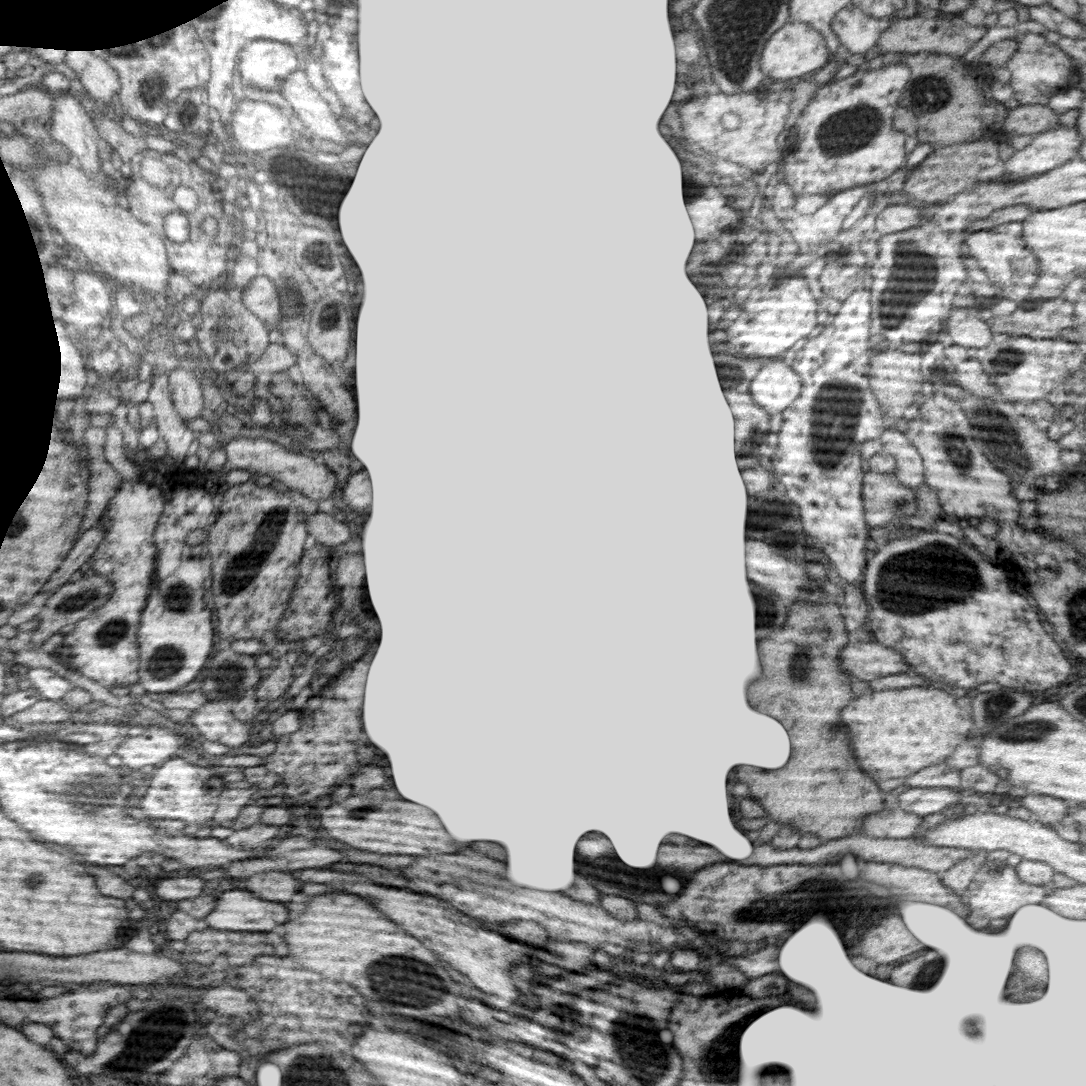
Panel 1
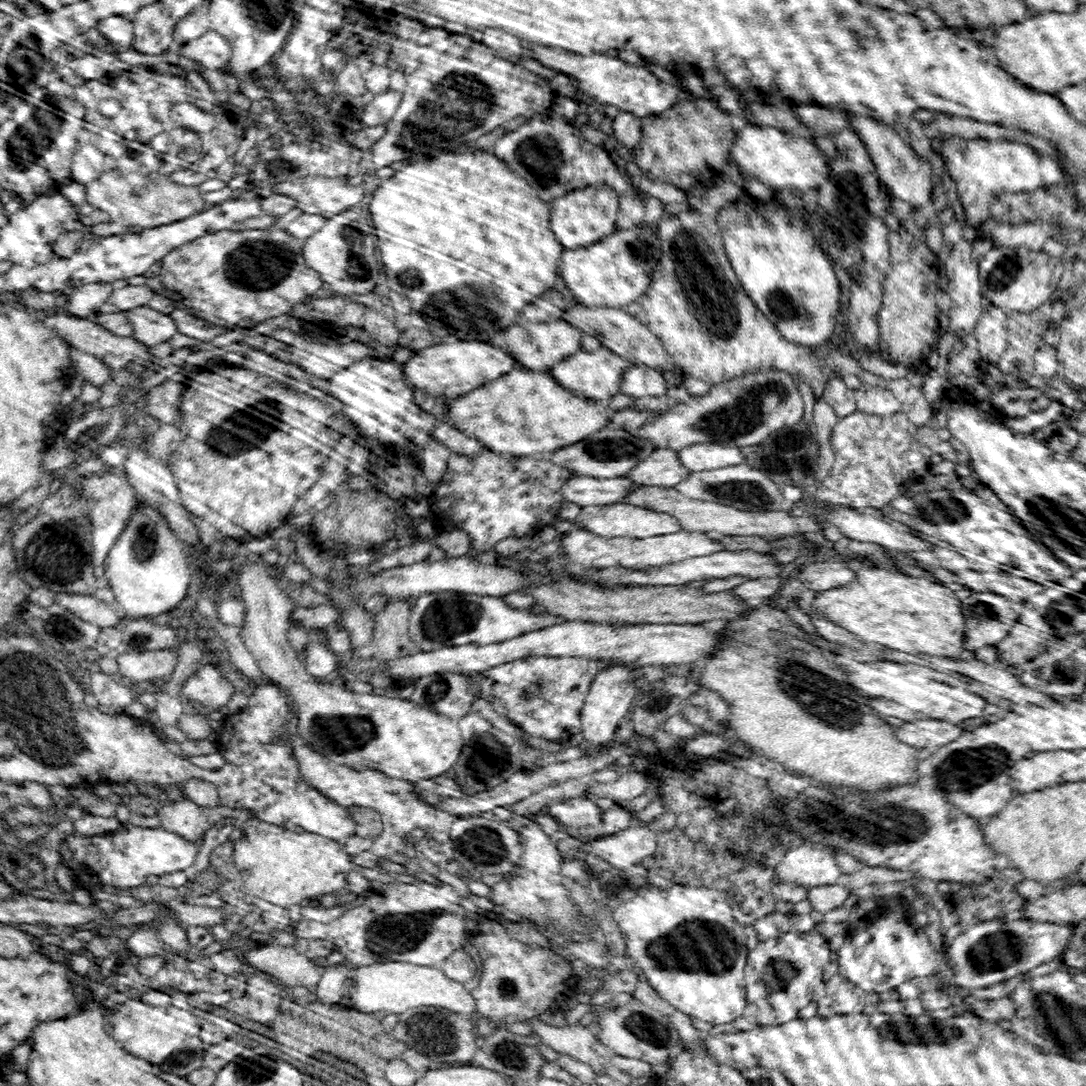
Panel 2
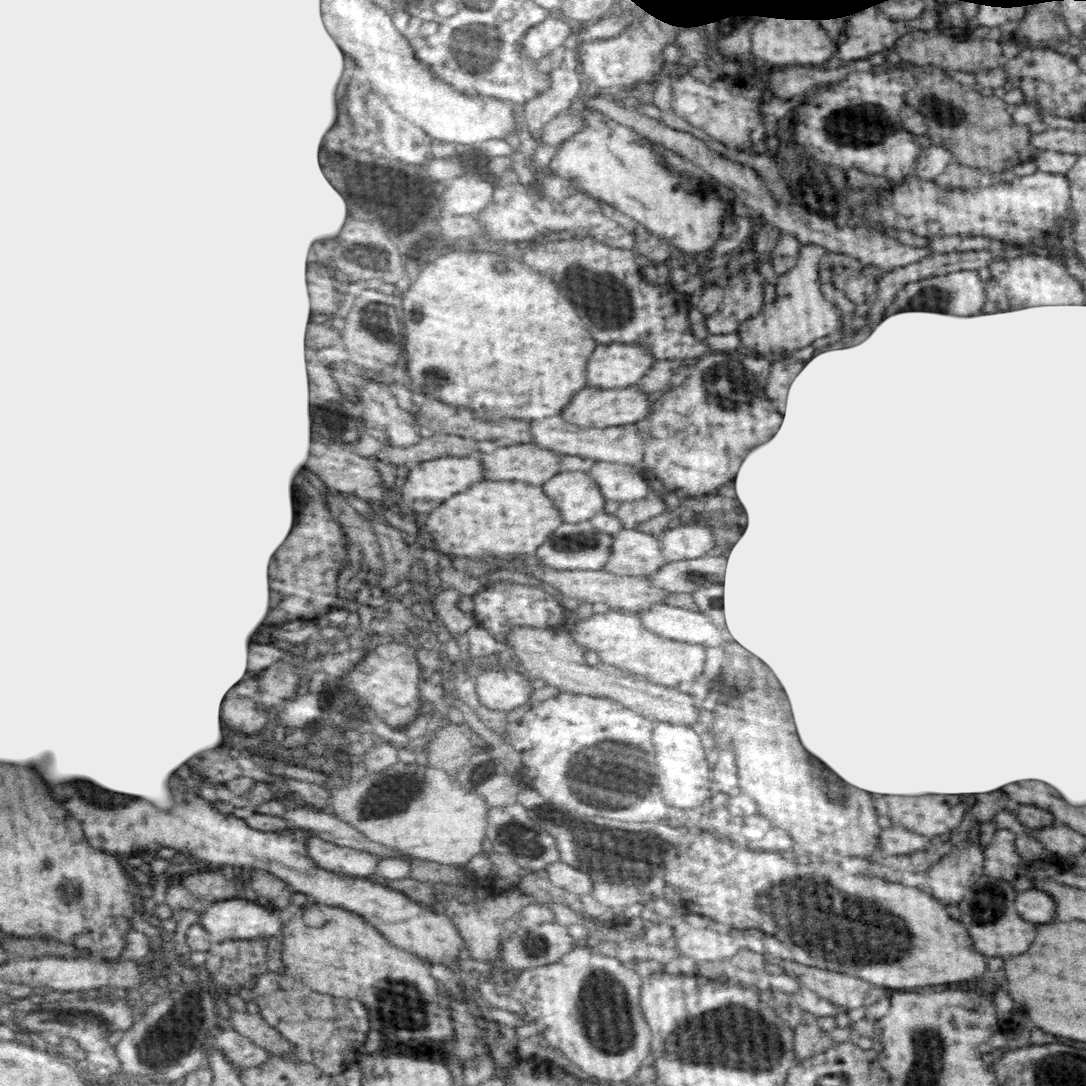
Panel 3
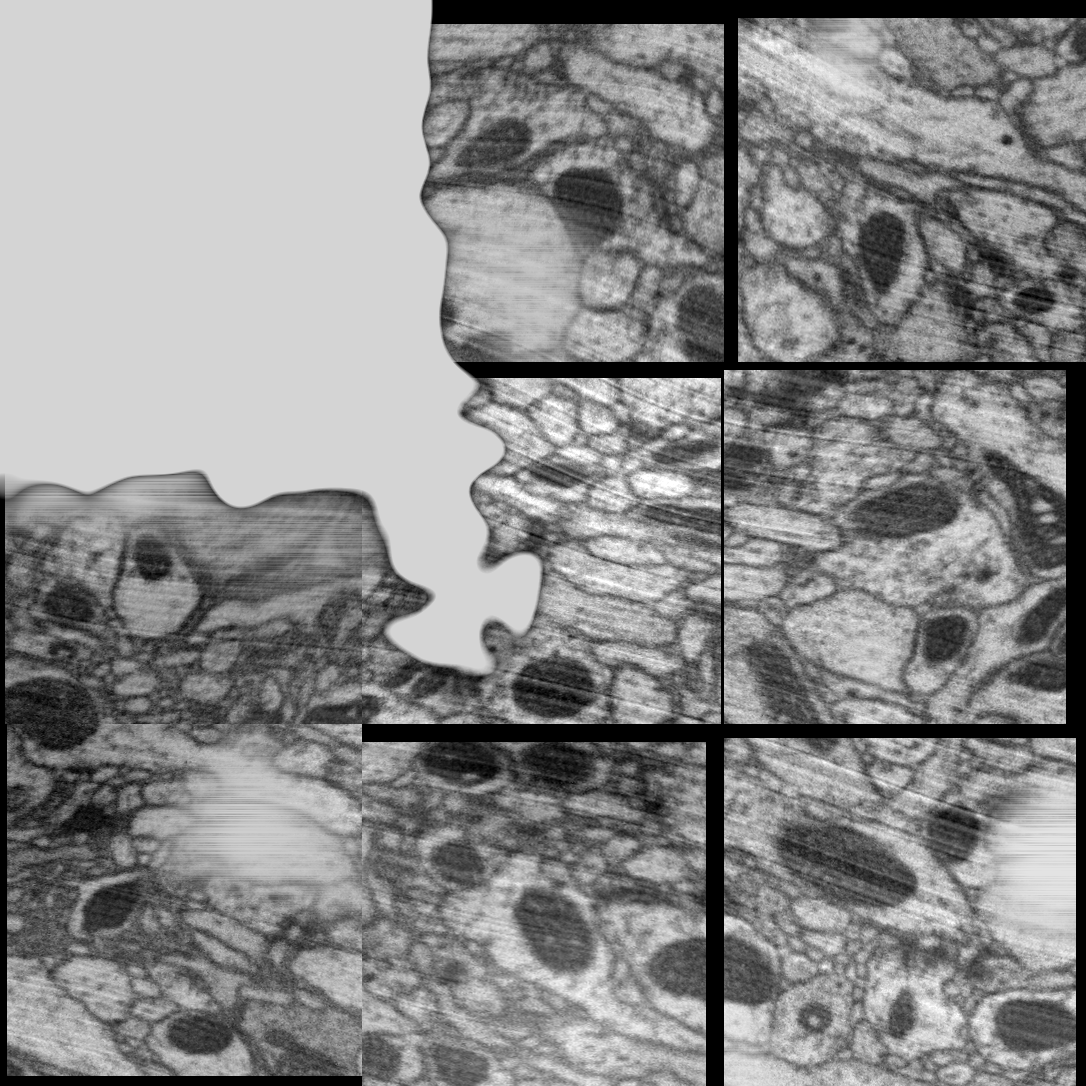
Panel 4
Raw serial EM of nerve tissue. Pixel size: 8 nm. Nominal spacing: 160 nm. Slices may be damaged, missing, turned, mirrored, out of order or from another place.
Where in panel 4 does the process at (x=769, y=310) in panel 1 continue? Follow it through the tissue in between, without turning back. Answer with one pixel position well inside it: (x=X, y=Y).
(x=790, y=219)

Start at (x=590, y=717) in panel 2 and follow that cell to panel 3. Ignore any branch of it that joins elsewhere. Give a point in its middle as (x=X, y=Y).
(x=684, y=777)

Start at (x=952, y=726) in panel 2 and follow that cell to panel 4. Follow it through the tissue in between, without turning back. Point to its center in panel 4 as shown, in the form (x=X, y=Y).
(x=887, y=778)

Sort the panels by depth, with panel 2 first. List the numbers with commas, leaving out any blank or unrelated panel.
2, 4, 3, 1

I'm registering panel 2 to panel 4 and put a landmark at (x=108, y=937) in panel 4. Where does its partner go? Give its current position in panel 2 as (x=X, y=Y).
(x=159, y=986)

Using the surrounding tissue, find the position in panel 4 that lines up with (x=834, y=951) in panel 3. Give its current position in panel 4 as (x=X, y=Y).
(x=812, y=880)

